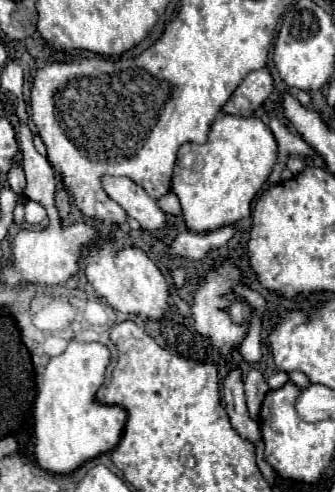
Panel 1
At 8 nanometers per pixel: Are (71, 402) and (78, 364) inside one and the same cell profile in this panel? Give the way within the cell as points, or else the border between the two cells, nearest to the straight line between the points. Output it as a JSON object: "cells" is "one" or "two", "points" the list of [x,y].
{"cells":"one","points":[[75,383]]}

